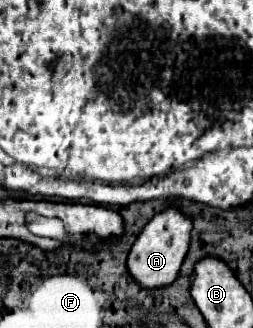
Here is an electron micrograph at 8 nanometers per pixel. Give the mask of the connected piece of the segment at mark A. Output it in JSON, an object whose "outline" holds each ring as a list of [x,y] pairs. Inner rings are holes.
{"outline":[[[168,208],[164,212],[158,212],[140,232],[136,238],[130,256],[128,256],[128,270],[130,274],[144,286],[144,288],[158,288],[168,286],[176,280],[182,260],[186,258],[188,246],[190,246],[190,232],[192,232],[192,220],[182,214],[178,208]]]}

